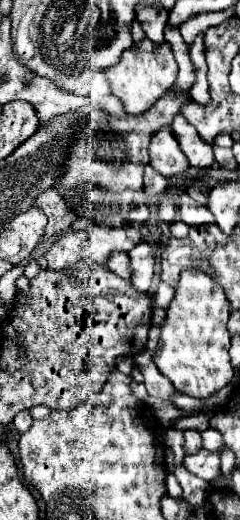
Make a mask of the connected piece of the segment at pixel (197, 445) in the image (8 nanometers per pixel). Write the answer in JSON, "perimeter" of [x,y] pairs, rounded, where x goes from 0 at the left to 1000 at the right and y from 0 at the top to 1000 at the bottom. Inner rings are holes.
{"perimeter":[[[771,829],[771,852],[763,852],[771,875],[804,875],[829,863],[838,863],[838,837],[821,829]]]}

